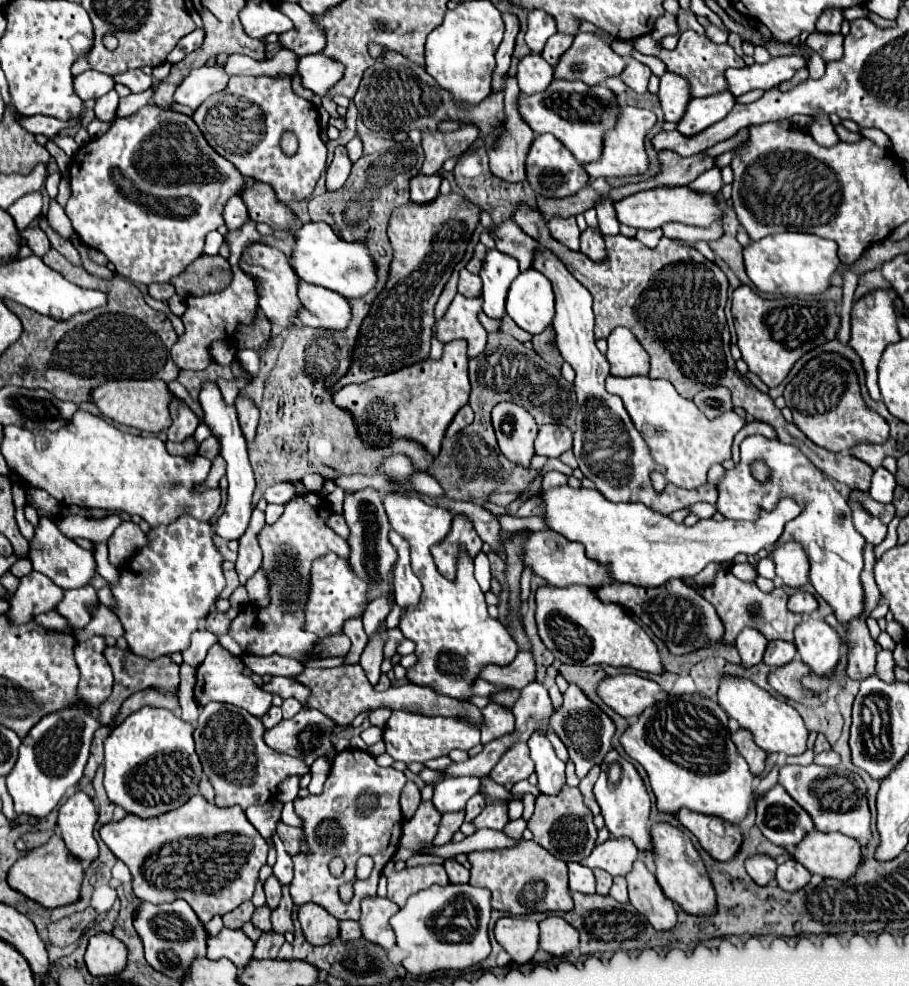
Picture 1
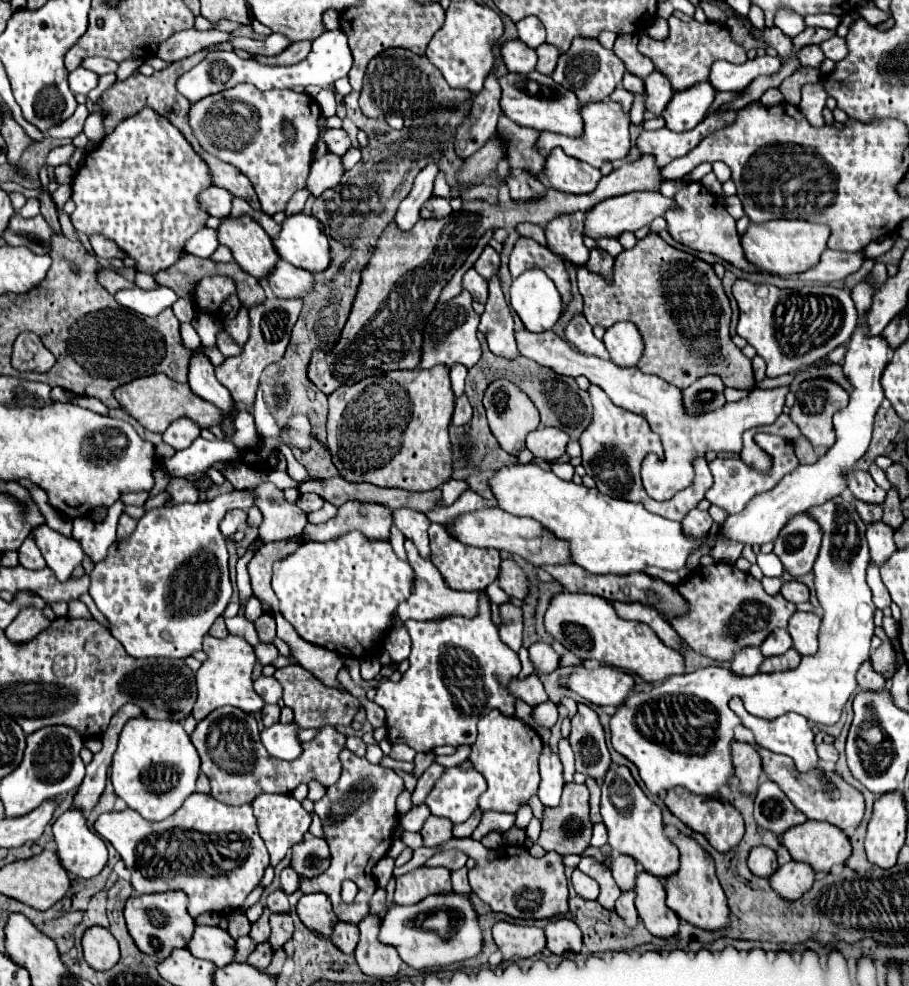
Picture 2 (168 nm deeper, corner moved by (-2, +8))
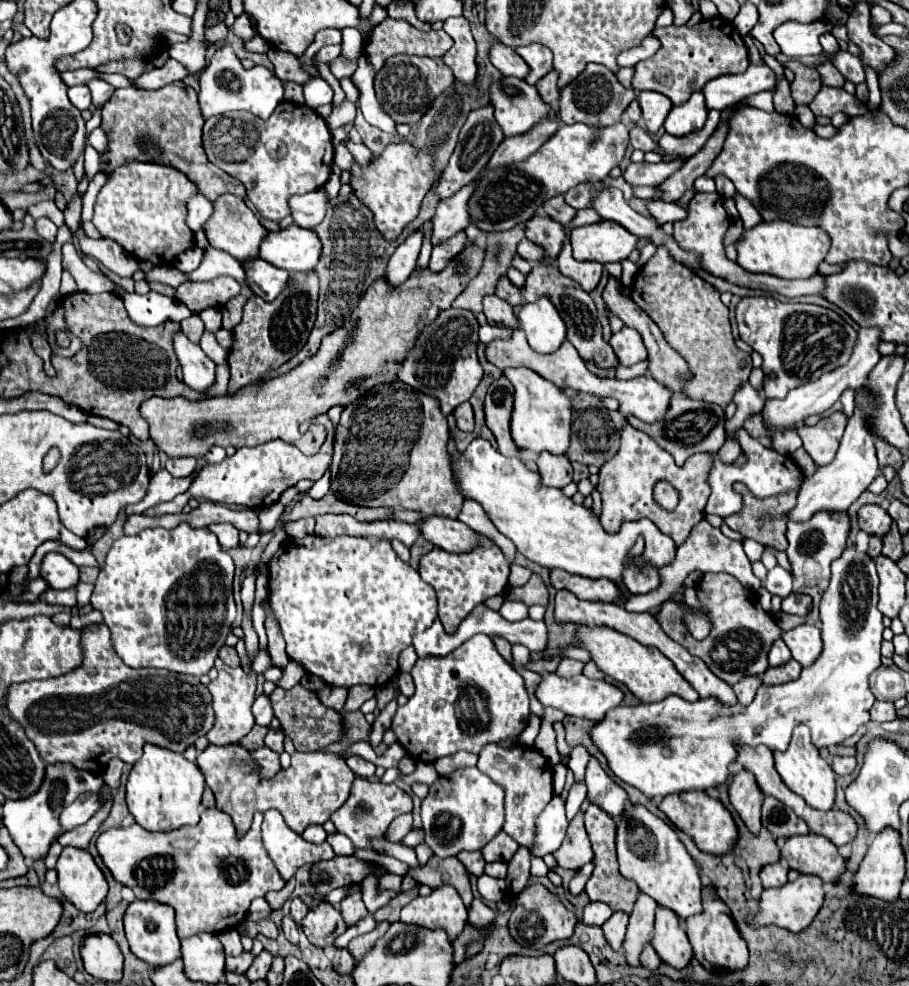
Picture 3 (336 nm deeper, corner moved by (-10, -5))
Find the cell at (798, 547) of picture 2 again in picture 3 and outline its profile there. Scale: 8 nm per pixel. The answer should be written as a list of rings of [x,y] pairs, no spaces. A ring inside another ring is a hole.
[[[820,510],[808,522],[788,522],[786,538],[788,538],[788,560],[792,564],[794,578],[800,578],[806,586],[816,586],[822,580],[830,578],[830,564],[832,560],[840,558],[846,540],[850,534],[850,516],[848,512],[836,510]]]

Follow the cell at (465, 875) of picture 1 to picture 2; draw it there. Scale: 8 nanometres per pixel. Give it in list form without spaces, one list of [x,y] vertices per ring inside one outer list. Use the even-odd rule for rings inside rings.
[[[466,867],[456,869],[456,871],[450,873],[450,875],[452,875],[452,889],[454,889],[456,893],[470,893],[470,885],[468,885],[466,873],[468,873]]]

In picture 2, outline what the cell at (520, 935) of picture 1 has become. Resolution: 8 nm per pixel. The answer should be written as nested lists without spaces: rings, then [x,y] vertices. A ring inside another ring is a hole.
[[[498,921],[492,929],[492,935],[506,961],[532,957],[546,947],[544,931],[534,925],[514,925],[508,921]]]

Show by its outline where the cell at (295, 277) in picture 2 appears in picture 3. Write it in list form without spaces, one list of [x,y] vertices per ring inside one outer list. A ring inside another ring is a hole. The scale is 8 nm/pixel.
[[[260,258],[242,262],[242,268],[246,272],[246,284],[252,294],[264,298],[266,302],[272,302],[288,282],[286,270],[280,270]]]

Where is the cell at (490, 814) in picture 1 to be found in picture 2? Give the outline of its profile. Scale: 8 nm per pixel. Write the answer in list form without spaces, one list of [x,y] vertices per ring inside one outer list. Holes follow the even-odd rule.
[[[492,709],[478,721],[478,739],[472,745],[470,759],[474,769],[482,773],[488,783],[488,789],[480,795],[482,811],[504,811],[516,813],[520,803],[528,803],[530,795],[536,793],[540,775],[538,775],[538,755],[542,739],[540,735],[522,723],[518,717],[504,715],[498,709]]]

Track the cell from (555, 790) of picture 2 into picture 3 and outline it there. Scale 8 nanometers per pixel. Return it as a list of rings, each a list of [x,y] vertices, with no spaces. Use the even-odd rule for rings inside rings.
[[[554,796],[552,802],[542,810],[542,814],[536,820],[536,838],[528,852],[538,858],[554,854],[566,836],[566,828],[568,820],[564,812],[564,802],[560,796]]]

